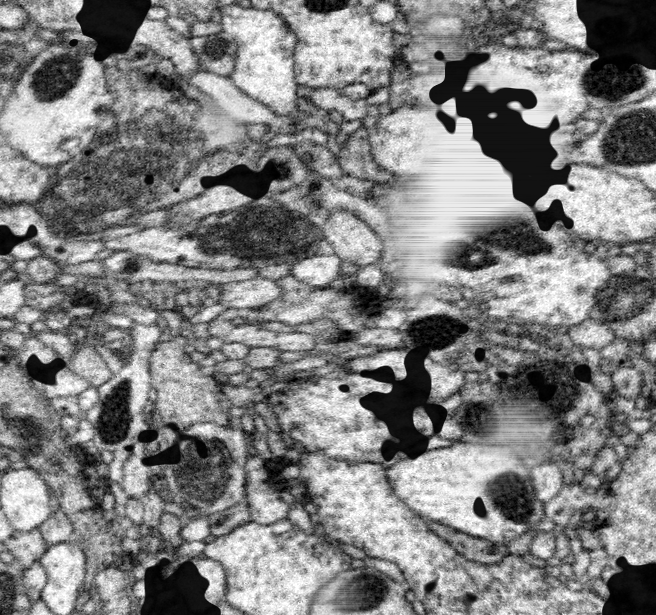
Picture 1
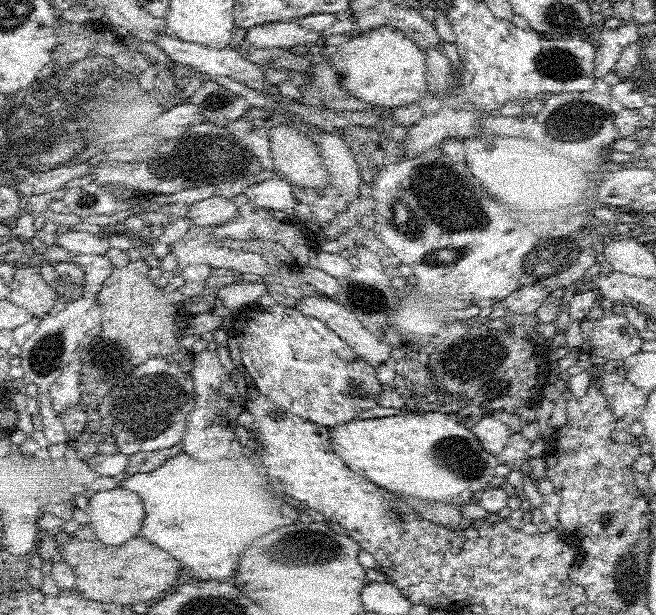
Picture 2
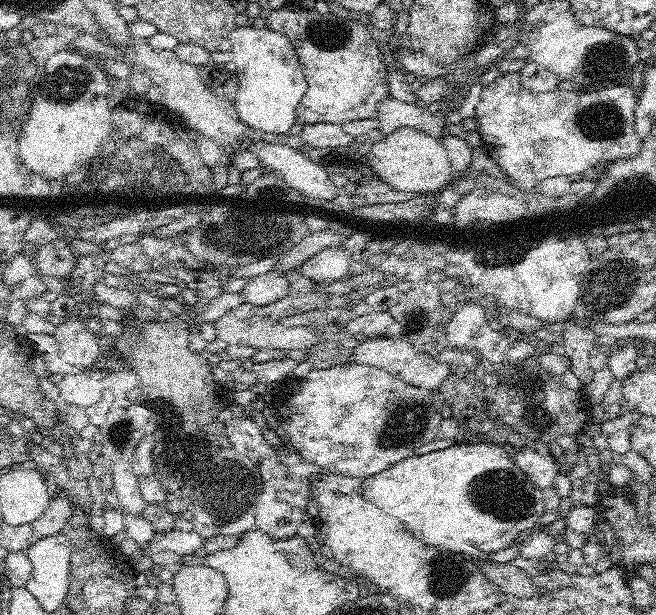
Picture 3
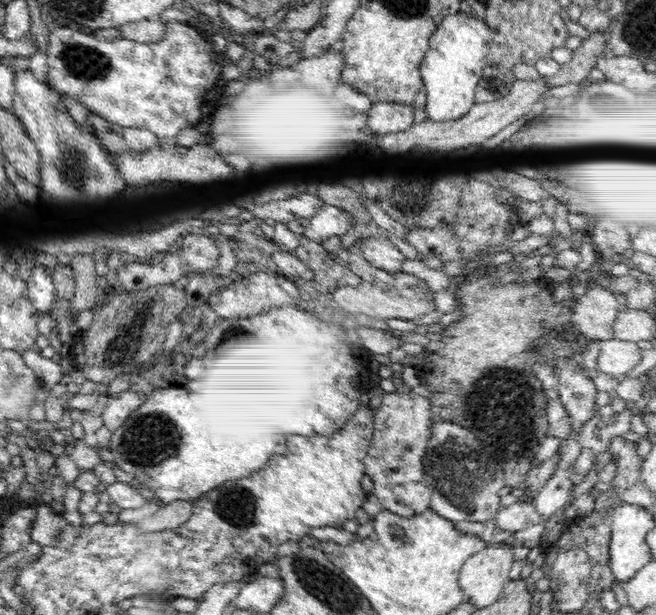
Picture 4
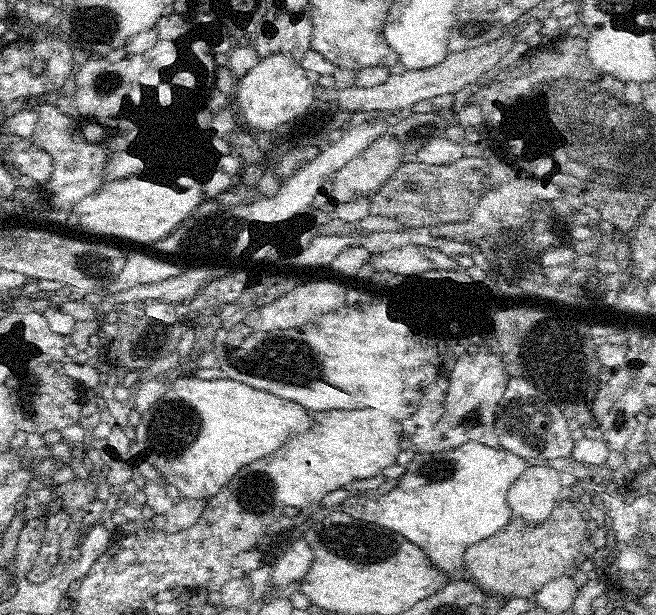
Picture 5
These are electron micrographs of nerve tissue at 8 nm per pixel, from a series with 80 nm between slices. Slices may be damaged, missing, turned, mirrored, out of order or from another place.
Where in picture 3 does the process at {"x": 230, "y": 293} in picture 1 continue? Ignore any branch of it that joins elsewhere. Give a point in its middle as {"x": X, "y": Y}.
{"x": 268, "y": 288}

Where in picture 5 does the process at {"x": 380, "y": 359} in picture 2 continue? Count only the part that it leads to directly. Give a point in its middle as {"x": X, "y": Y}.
{"x": 306, "y": 303}

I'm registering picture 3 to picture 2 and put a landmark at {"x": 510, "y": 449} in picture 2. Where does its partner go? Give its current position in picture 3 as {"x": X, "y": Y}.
{"x": 557, "y": 490}

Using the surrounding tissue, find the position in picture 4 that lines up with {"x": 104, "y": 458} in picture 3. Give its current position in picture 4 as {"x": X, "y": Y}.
{"x": 594, "y": 427}

